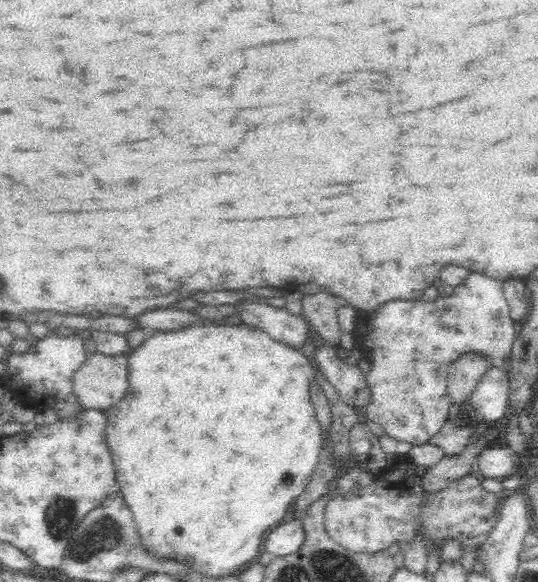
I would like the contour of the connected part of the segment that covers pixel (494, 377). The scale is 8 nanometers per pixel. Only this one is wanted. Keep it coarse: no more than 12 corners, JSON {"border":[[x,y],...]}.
{"border":[[489,366],[469,400],[485,422],[503,418],[506,372]]}

